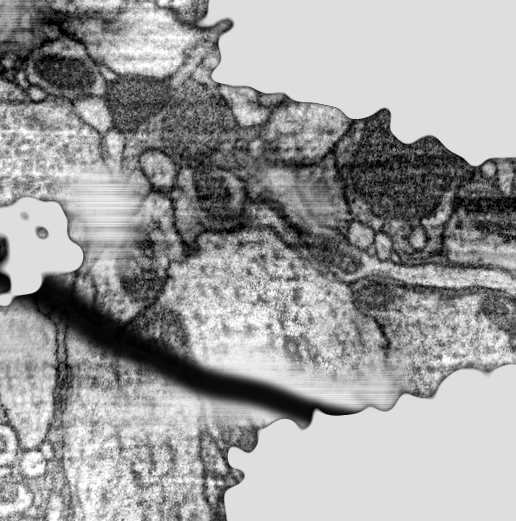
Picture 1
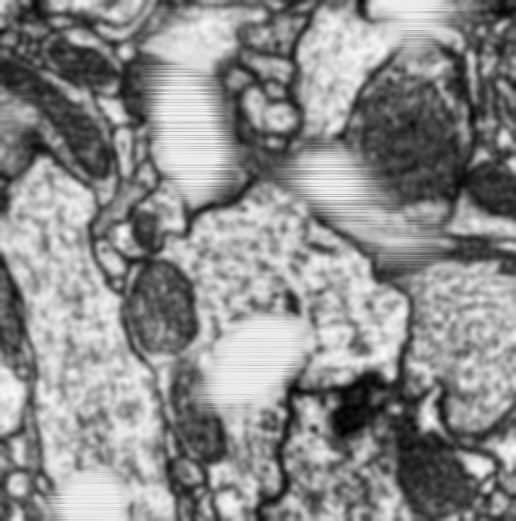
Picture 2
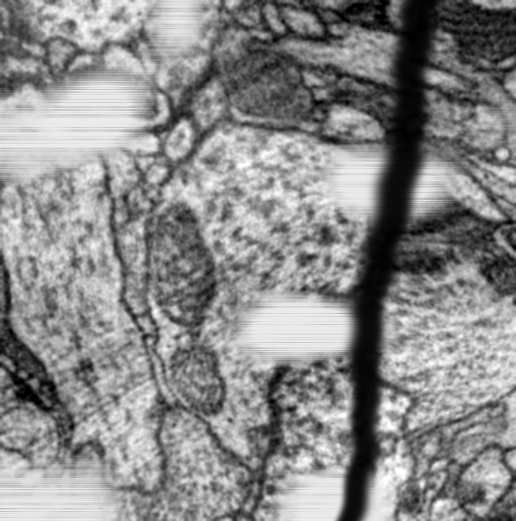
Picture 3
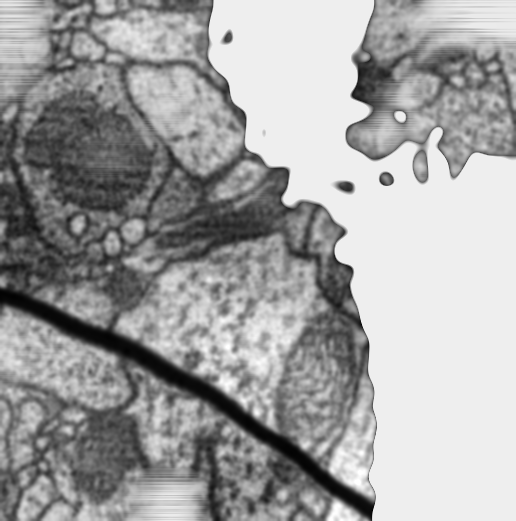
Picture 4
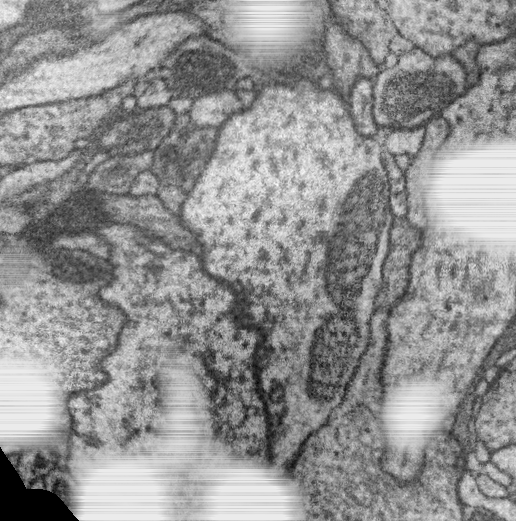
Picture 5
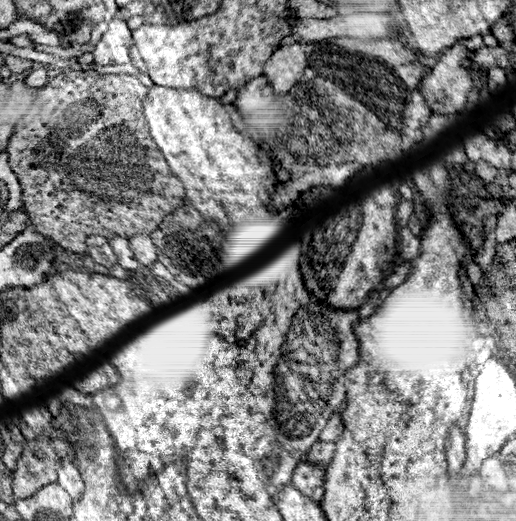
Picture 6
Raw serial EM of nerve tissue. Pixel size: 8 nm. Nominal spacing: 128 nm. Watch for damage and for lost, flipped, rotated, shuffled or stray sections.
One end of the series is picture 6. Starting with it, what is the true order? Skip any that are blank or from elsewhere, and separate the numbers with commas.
6, 4, 1, 2, 3, 5

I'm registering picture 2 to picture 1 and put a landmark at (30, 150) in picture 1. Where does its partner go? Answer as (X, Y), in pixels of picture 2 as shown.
(35, 121)

